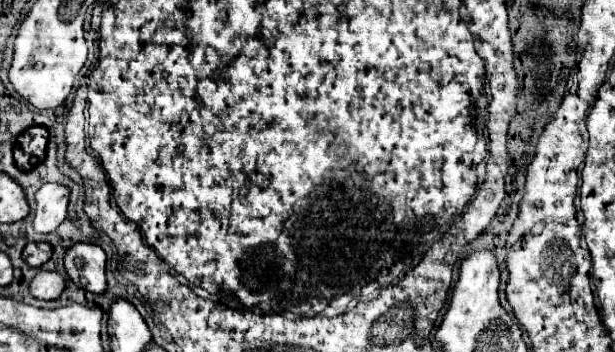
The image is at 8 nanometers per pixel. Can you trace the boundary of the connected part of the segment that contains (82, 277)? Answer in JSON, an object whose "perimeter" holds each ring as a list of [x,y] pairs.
{"perimeter":[[[75,244],[65,254],[69,278],[83,290],[103,294],[107,290],[105,252],[95,244]]]}

